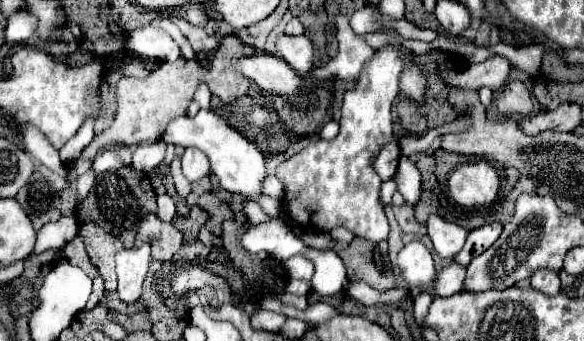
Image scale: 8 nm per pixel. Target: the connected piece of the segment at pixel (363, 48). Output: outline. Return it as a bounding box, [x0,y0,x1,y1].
[322,17,374,83]

